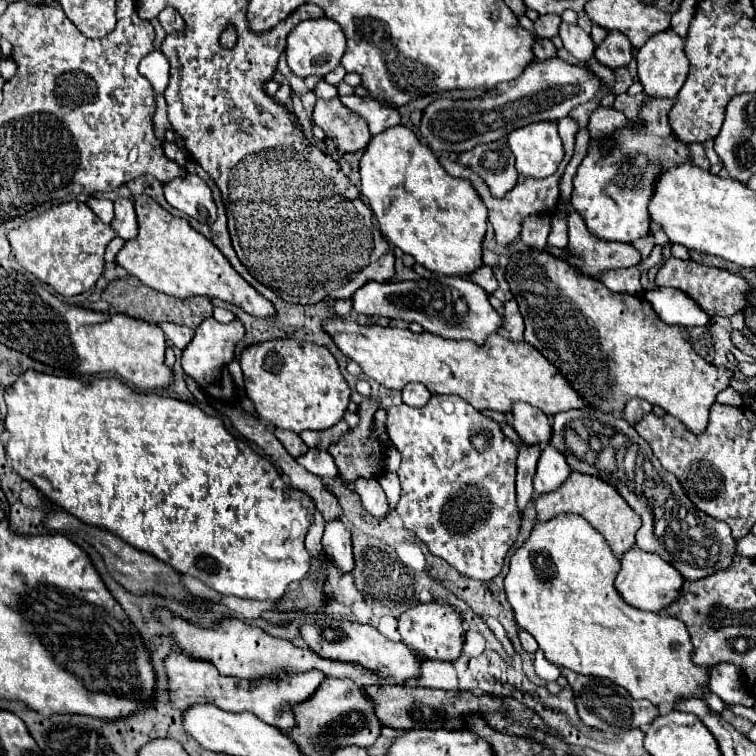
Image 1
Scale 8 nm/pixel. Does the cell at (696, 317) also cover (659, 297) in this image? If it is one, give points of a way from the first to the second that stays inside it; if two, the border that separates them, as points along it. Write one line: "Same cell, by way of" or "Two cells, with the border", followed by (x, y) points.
Same cell, by way of (678, 309)

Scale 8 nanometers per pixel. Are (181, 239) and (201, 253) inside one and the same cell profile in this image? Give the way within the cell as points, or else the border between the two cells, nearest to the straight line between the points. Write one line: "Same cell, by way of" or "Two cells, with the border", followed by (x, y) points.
Same cell, by way of (199, 243)

